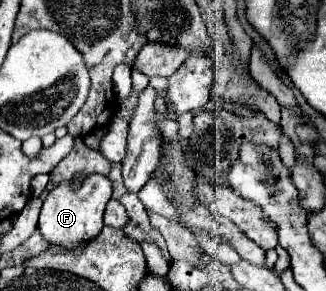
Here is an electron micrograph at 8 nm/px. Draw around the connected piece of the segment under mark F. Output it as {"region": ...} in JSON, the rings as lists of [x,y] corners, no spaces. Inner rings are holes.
{"region":[[[99,173],[61,181],[55,189],[49,191],[47,199],[43,201],[37,229],[51,245],[73,249],[79,243],[85,243],[87,239],[95,237],[103,229],[103,213],[107,201],[111,199],[111,193],[113,193],[113,183],[109,181],[107,175]],[[75,185],[79,185],[79,189],[75,189]]]}

